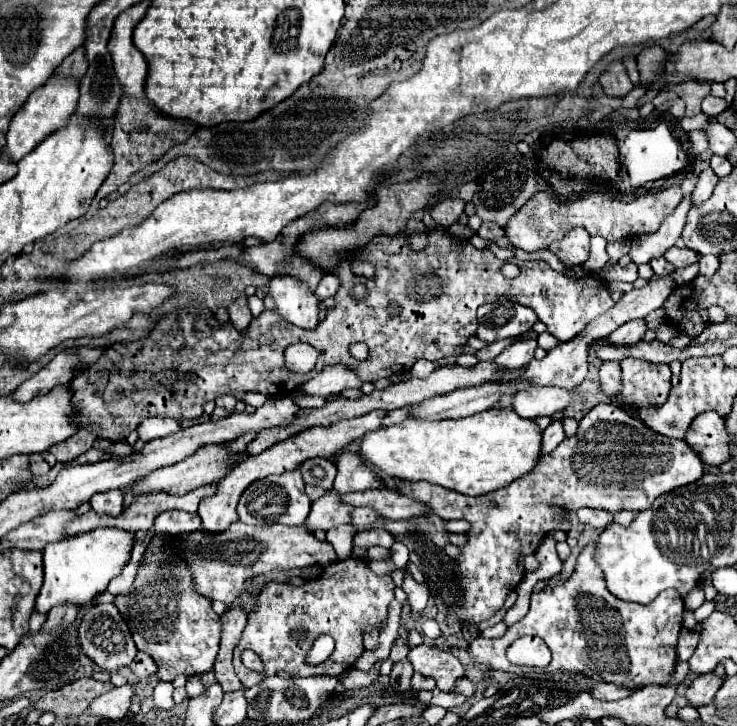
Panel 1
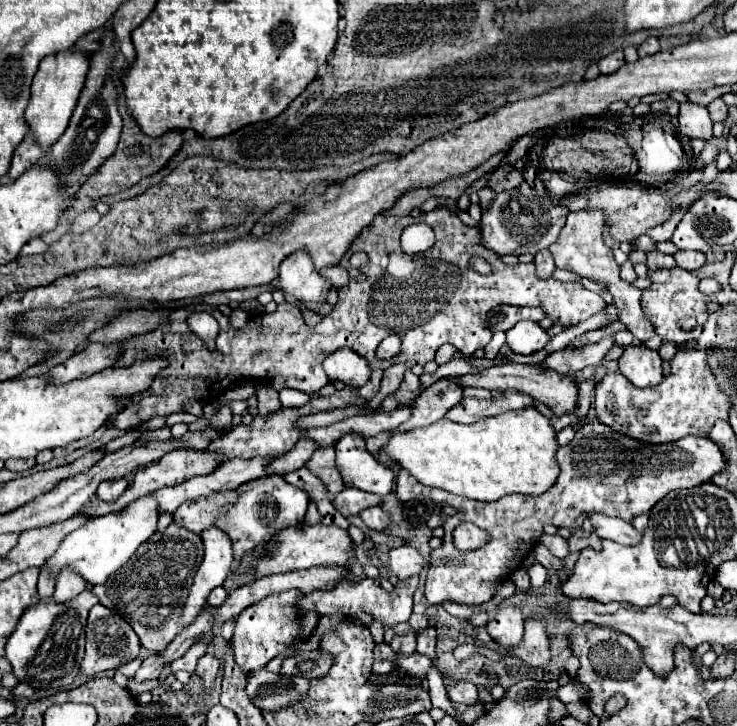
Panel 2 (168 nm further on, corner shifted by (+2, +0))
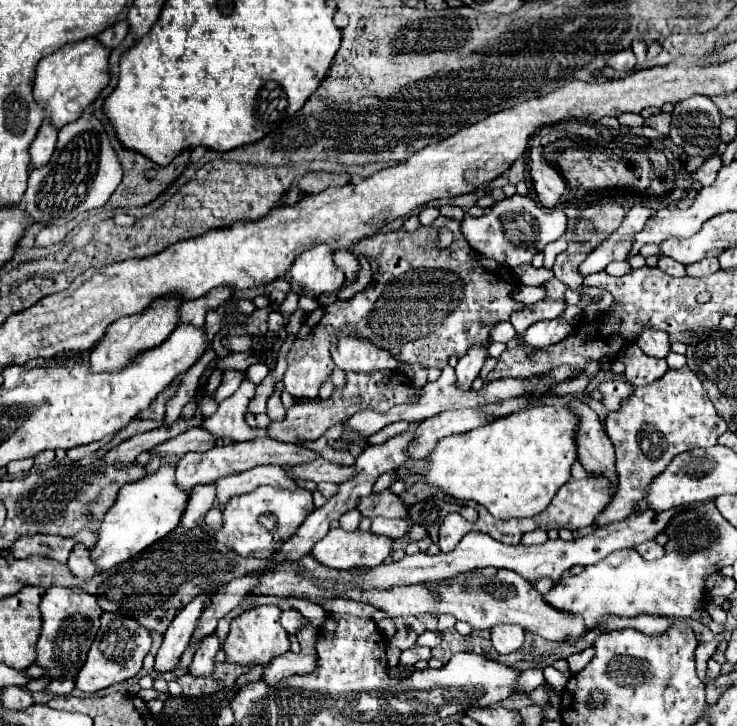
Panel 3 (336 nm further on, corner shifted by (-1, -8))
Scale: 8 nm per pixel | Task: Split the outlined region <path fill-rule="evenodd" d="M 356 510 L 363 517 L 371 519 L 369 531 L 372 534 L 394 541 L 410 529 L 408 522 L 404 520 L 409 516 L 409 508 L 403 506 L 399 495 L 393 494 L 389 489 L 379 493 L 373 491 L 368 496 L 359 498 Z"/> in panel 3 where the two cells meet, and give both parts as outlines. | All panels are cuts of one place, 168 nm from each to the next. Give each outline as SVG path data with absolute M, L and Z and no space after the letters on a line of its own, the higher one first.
M389 489L379 493L373 491L368 496L359 498L356 510L359 510L360 514L368 519L373 519L377 516L404 519L409 516L409 508L403 506L399 495L393 494Z
M377 516L371 519L369 531L372 532L372 534L390 538L394 541L404 536L409 529L409 524L404 519L390 519Z

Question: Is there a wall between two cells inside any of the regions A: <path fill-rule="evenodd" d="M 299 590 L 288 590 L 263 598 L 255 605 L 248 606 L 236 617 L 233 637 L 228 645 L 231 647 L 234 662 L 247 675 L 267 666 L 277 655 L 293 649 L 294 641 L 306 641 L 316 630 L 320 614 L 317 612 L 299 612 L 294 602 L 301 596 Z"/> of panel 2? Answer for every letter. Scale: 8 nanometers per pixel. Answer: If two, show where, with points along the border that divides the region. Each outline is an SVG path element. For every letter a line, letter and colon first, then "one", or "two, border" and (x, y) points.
A: one

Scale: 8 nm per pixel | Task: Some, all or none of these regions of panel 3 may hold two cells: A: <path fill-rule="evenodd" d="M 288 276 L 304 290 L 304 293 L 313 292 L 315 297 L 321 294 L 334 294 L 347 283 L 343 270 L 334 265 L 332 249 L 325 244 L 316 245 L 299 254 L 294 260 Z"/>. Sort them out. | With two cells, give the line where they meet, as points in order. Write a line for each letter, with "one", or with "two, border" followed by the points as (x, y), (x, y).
A: one

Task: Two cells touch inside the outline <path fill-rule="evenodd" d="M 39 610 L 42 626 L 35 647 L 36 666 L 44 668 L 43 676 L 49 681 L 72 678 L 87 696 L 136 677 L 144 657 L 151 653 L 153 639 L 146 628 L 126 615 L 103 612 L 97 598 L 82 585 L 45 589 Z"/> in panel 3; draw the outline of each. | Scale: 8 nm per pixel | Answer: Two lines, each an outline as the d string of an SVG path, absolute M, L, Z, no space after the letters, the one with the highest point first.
M84 586L50 587L45 589L39 604L42 626L35 647L35 664L44 668L44 677L51 680L76 680L78 673L86 663L90 645L100 626L103 613L97 598L87 592Z
M103 612L98 633L90 645L86 663L75 680L76 687L89 696L98 694L99 691L109 686L136 677L143 668L144 657L151 653L152 645L151 633L136 620L128 618L126 615Z

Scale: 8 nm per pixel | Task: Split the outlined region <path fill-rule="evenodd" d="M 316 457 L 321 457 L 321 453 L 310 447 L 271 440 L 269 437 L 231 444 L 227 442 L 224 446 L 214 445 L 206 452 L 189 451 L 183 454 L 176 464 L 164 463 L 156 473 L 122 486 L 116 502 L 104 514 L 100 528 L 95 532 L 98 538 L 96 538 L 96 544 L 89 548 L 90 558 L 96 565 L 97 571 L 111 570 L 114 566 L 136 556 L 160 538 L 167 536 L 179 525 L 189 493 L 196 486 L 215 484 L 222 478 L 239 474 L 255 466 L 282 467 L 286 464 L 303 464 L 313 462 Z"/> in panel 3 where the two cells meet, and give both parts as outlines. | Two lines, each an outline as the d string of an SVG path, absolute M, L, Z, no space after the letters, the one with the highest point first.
M259 437L231 444L227 442L224 446L214 445L210 450L206 450L206 452L189 451L183 454L175 464L175 483L180 490L190 493L196 486L215 484L216 481L221 481L222 478L239 474L255 468L255 466L277 465L282 467L286 464L303 464L313 462L316 457L321 457L321 453L310 449L310 447L303 446L302 444L271 440L269 437Z
M164 463L156 473L122 486L110 510L101 519L96 544L89 555L97 571L111 570L114 566L136 556L154 542L177 528L184 513L189 492L180 490L175 483L175 464Z

